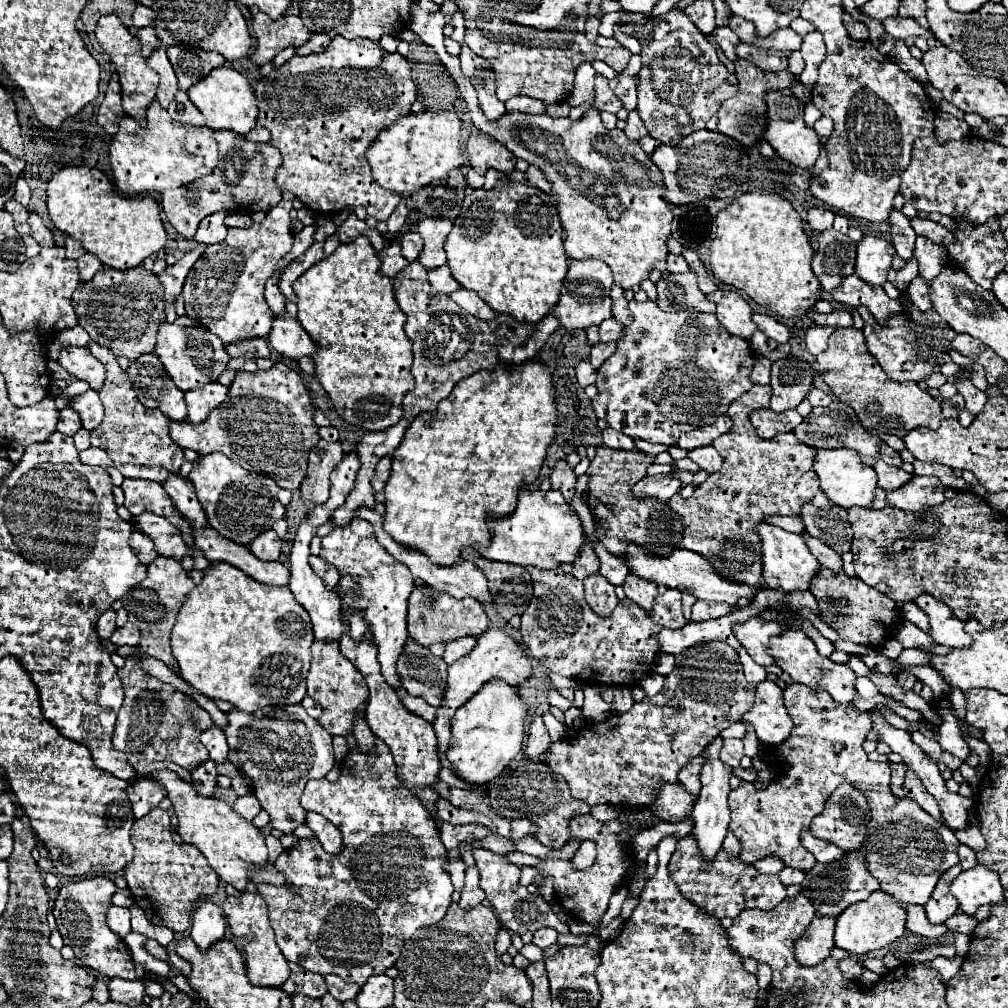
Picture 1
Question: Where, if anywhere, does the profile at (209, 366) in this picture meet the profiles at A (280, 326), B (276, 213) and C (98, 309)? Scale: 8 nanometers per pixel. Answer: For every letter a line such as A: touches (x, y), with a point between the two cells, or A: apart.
A: apart
B: touches (206, 328)
C: touches (156, 336)

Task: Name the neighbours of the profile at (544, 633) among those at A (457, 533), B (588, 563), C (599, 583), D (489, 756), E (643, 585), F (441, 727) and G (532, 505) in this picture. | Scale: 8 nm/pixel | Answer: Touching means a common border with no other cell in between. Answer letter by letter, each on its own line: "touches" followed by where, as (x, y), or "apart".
A: apart
B: touches (576, 577)
C: touches (591, 607)
D: apart
E: touches (640, 605)
F: touches (526, 650)
G: touches (541, 568)

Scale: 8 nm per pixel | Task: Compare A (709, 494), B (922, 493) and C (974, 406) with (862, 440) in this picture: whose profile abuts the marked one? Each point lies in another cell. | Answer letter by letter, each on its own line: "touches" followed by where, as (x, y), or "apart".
A: touches (802, 441)
B: apart
C: apart

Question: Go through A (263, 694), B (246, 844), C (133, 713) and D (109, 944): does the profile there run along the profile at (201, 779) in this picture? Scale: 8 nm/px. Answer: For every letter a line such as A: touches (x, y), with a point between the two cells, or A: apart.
A: apart
B: touches (199, 792)
C: touches (199, 764)
D: apart

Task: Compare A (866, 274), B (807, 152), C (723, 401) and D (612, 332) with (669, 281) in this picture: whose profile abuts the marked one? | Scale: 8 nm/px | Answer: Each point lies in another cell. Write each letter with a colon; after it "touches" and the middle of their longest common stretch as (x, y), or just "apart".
A: apart
B: apart
C: touches (682, 311)
D: apart

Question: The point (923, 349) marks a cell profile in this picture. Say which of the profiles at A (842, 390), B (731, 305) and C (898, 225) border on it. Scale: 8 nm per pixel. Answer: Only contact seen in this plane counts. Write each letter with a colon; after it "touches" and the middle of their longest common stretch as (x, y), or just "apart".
A: touches (881, 365)
B: apart
C: apart

